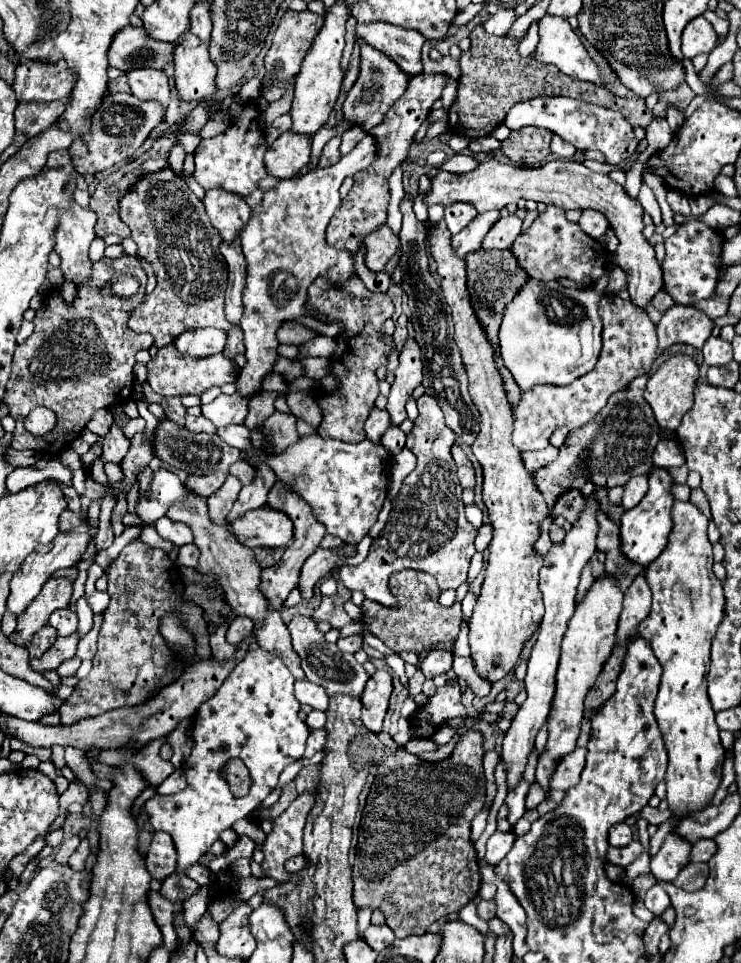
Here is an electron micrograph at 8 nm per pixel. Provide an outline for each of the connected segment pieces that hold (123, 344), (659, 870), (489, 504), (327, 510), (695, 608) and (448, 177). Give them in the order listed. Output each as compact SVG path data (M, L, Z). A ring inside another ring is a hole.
M103 257L93 265L89 279L77 285L77 293L71 305L63 301L59 289L49 289L43 295L43 305L35 311L33 335L15 349L13 371L3 397L3 403L9 405L9 415L17 421L13 449L31 449L35 453L45 453L49 449L47 455L57 455L65 441L69 445L75 437L81 435L97 409L109 409L111 405L121 407L129 401L133 393L135 353L153 345L151 335L135 333L127 327L131 311L145 299L145 295L141 289L133 297L101 295L107 285L127 273L139 279L139 285L147 283L147 275L135 257ZM39 405L49 407L57 413L57 417L61 417L49 437L35 437L23 427L23 419Z
M667 835L659 853L651 857L651 875L661 881L671 881L679 875L679 871L687 865L687 853L691 851L691 843L677 835Z
M429 223L427 241L429 253L437 263L445 301L453 311L453 339L459 347L461 361L467 371L469 395L477 411L481 413L481 431L471 449L483 467L483 503L489 511L493 539L489 543L489 559L481 593L477 597L469 623L469 647L477 673L483 679L495 683L517 665L523 645L531 639L543 619L543 601L537 587L543 557L535 553L535 539L539 537L539 523L543 523L549 509L543 503L543 495L537 491L531 473L523 467L521 451L515 449L515 445L511 443L513 409L507 403L503 379L495 363L493 345L487 335L483 335L483 327L479 327L479 319L471 307L465 259L455 255L451 247L451 231L447 231L445 223Z
M227 425L217 435L231 447L245 449L249 463L267 463L275 471L277 479L293 493L309 503L315 519L325 525L327 533L343 539L347 545L357 543L375 525L377 515L385 503L389 485L389 463L391 455L369 439L361 443L345 443L337 439L323 439L319 435L303 436L286 451L276 455L265 455L261 449L253 449L249 441L249 429L245 425Z
M675 501L671 509L671 519L673 519L673 529L671 529L665 551L645 569L645 579L649 583L653 603L651 603L649 617L639 625L639 635L651 643L653 653L663 667L659 695L655 701L655 717L663 733L665 747L669 751L669 767L665 773L667 801L669 801L669 809L673 811L673 817L679 821L687 813L707 807L721 783L721 769L723 769L725 753L719 741L719 727L715 723L715 711L711 709L711 701L707 695L705 675L709 671L711 641L723 619L725 595L723 595L723 583L713 575L713 569L711 569L713 553L711 553L711 543L707 539L709 519L689 501L687 503Z
M489 159L479 163L471 173L465 173L465 175L453 175L453 173L441 171L433 179L433 191L429 191L425 197L427 205L433 205L433 203L451 205L457 201L465 201L465 203L471 203L479 213L485 213L491 209L503 209L509 203L517 203L519 199L555 205L563 209L601 211L619 239L617 265L627 273L627 291L631 295L631 303L635 303L635 307L639 309L647 309L653 295L663 287L663 273L661 273L659 261L655 259L653 247L641 233L643 231L641 203L637 199L631 199L625 193L625 189L617 185L615 181L611 181L607 175L593 173L583 163L577 163L571 159L549 161L535 169L503 165L495 159Z

